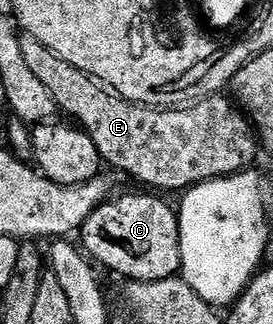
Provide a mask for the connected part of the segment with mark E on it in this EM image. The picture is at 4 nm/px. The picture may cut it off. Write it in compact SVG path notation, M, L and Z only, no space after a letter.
M26 36L20 37L19 43L21 44L21 52L25 56L25 64L29 64L29 68L33 71L37 80L41 80L41 84L45 84L45 88L49 88L49 96L53 96L56 107L60 111L63 110L68 114L72 123L78 124L83 131L85 131L93 140L93 144L97 144L97 152L100 159L104 163L107 162L112 171L118 172L128 179L136 178L139 182L144 182L144 187L150 188L155 192L164 192L163 190L179 190L178 192L186 192L191 187L208 182L211 178L228 178L231 174L238 174L240 170L246 170L252 165L251 162L255 158L255 146L257 150L257 135L253 129L252 123L249 121L248 115L244 114L239 109L238 105L230 97L227 96L212 96L210 98L201 98L198 102L188 105L186 108L152 108L142 104L129 102L125 98L120 98L118 94L107 89L102 82L97 78L91 77L81 68L77 68L73 64L69 64L65 60L61 60L56 56L52 50L47 50L45 44L41 44L36 38L28 38Z

